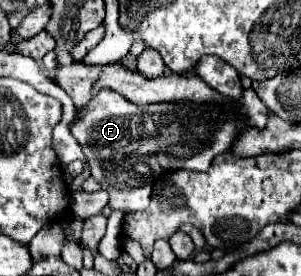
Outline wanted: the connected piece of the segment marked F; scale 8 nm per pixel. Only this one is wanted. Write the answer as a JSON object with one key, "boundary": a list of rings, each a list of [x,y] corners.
{"boundary":[[[102,88],[94,100],[82,108],[78,122],[72,126],[74,138],[80,142],[90,168],[92,176],[102,184],[102,188],[110,194],[110,206],[112,210],[146,210],[150,204],[152,194],[136,194],[138,188],[142,188],[146,182],[152,182],[156,174],[170,174],[174,170],[198,170],[206,172],[212,164],[212,160],[218,154],[224,154],[232,148],[240,132],[246,128],[246,122],[250,126],[256,126],[258,130],[266,128],[268,122],[268,108],[264,102],[256,96],[252,88],[244,90],[240,98],[228,100],[226,104],[192,104],[192,102],[162,102],[162,104],[134,104],[126,100],[122,94]]]}

